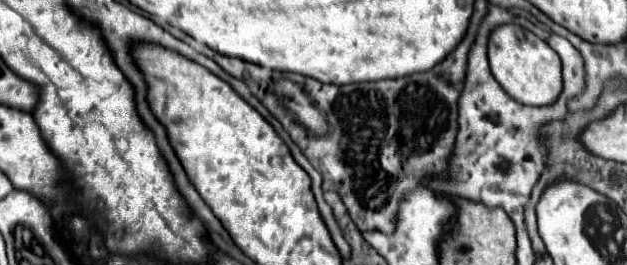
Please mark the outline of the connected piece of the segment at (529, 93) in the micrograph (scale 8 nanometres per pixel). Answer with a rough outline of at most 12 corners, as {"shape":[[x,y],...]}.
{"shape":[[502,24],[488,36],[494,78],[528,106],[552,104],[558,54],[536,34]]}

